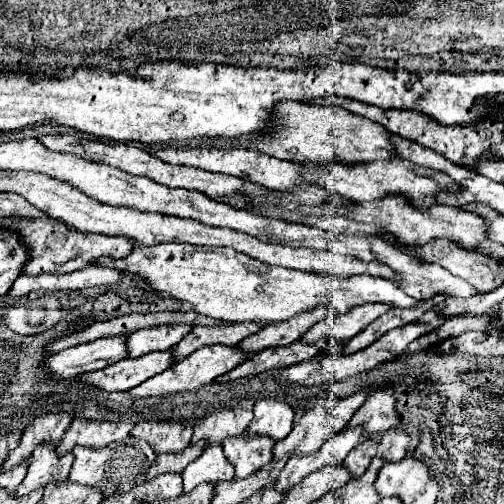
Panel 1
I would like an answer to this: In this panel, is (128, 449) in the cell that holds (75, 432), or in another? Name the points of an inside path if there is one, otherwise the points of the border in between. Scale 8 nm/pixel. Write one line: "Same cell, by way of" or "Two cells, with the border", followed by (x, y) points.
Two cells, with the border (72, 452), (77, 446), (84, 446), (90, 449), (105, 448), (105, 446), (110, 446), (112, 443), (123, 441), (126, 437), (129, 437), (130, 435)

